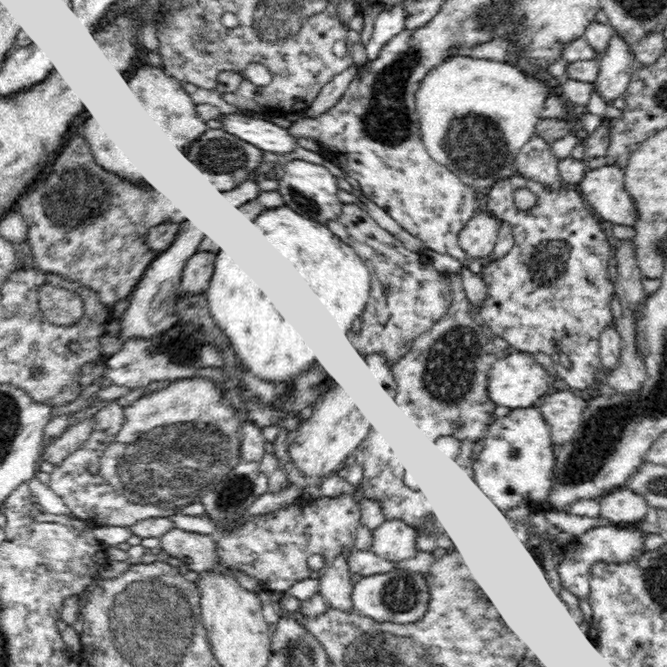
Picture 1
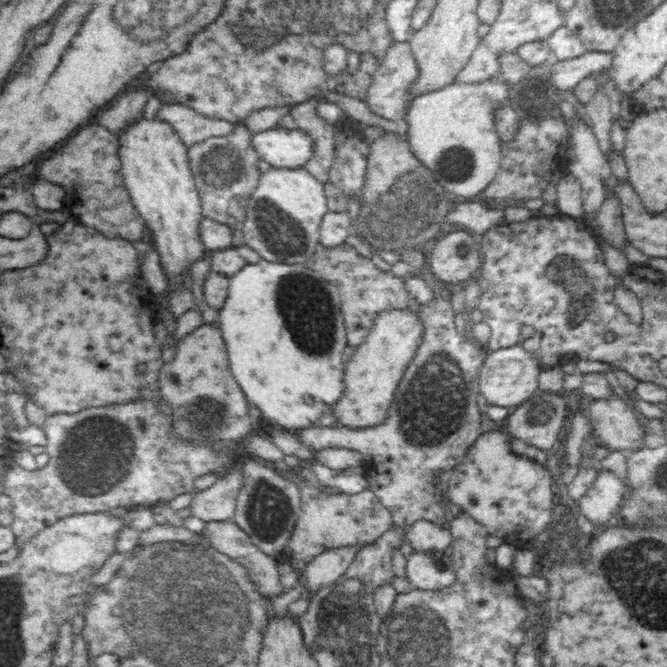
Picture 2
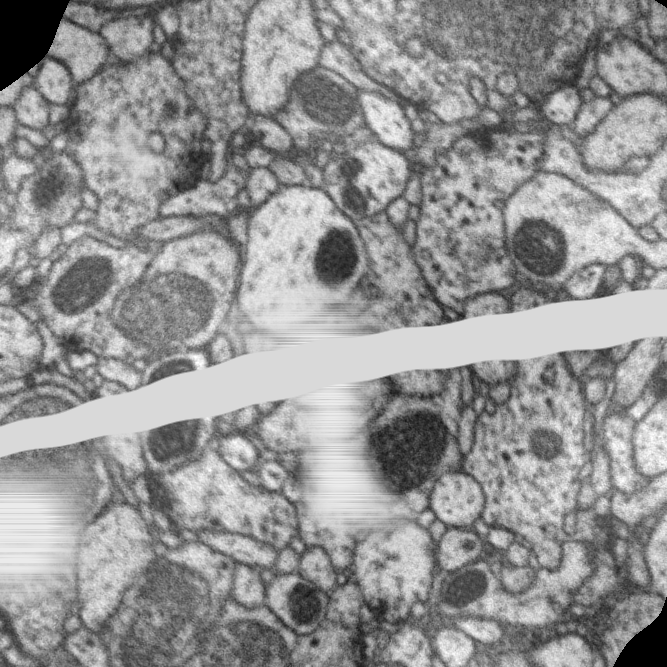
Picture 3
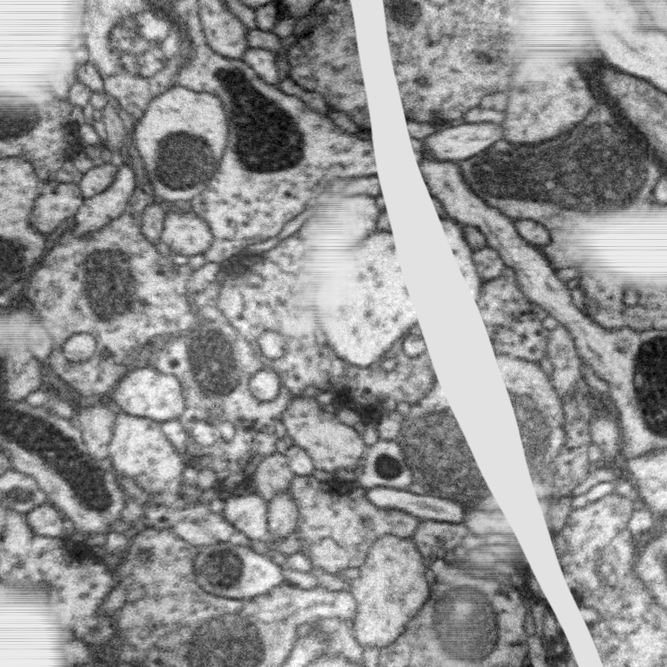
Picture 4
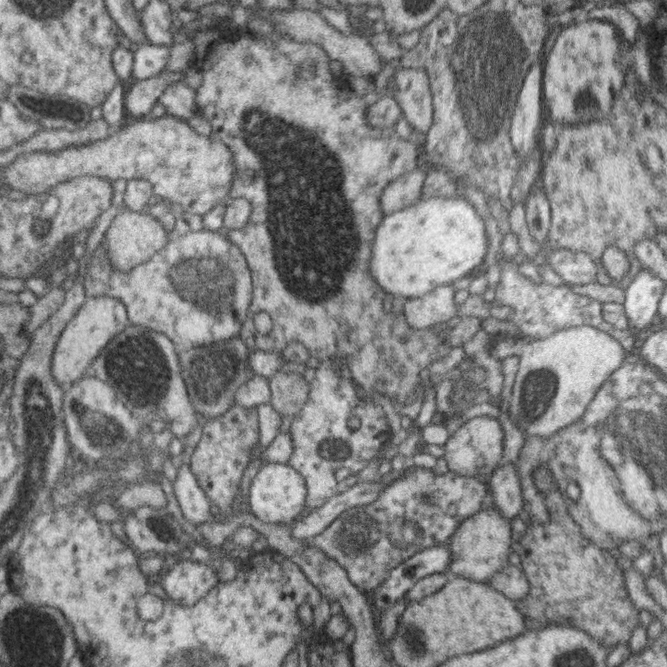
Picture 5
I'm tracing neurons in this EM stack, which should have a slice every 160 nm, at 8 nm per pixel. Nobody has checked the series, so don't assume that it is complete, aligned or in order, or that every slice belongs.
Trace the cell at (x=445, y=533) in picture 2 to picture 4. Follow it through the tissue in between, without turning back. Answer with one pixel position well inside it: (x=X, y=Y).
(x=249, y=514)

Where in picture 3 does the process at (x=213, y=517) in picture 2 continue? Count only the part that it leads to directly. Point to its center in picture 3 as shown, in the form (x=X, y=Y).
(x=116, y=371)

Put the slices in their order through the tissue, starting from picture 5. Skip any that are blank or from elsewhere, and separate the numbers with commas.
5, 4, 1, 3, 2

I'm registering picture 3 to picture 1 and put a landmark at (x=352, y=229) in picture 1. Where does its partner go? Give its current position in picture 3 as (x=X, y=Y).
(x=376, y=229)

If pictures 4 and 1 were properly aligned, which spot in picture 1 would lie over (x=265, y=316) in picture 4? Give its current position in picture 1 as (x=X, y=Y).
(x=410, y=307)

